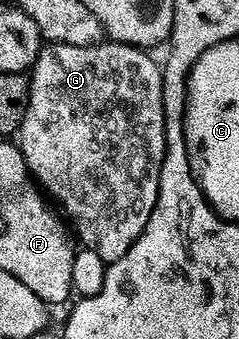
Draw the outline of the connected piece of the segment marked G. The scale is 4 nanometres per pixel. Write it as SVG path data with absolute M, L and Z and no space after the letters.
M112 40L106 41L104 44L87 47L49 44L42 49L41 55L39 55L37 58L37 62L33 65L31 71L31 81L29 84L29 107L27 108L25 119L23 120L23 124L21 125L19 131L19 139L21 138L21 142L19 141L20 152L24 156L25 162L29 166L30 175L32 175L32 177L35 179L36 185L40 187L40 189L44 191L44 193L48 195L48 197L52 199L52 201L56 203L58 207L60 207L63 214L63 209L65 209L66 215L64 214L64 217L68 219L71 226L71 221L73 221L74 227L72 226L72 229L75 231L75 234L75 229L77 229L77 234L79 237L81 237L82 244L85 245L95 257L102 258L102 260L105 261L105 264L112 264L118 262L119 260L123 260L123 256L127 256L127 252L131 252L131 248L135 244L135 240L139 240L139 236L143 236L143 232L147 228L147 220L151 220L151 212L155 212L155 204L159 200L159 188L161 187L163 164L166 162L165 153L167 152L167 132L165 131L165 75L162 67L159 65L159 62L156 62L156 60L153 58L148 58L148 56L150 55L146 53L144 49L137 49L133 46L122 46L120 42L114 42Z

